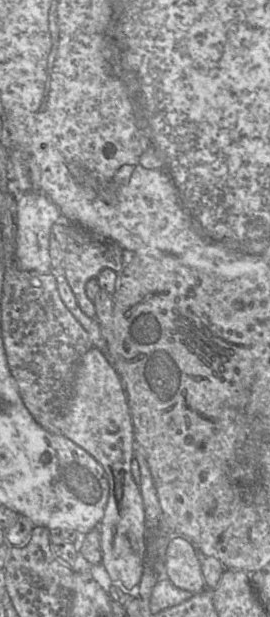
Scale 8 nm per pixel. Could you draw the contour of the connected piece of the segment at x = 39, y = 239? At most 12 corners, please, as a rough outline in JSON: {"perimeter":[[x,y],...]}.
{"perimeter":[[43,192],[17,196],[17,260],[52,273],[50,233],[70,221]]}

